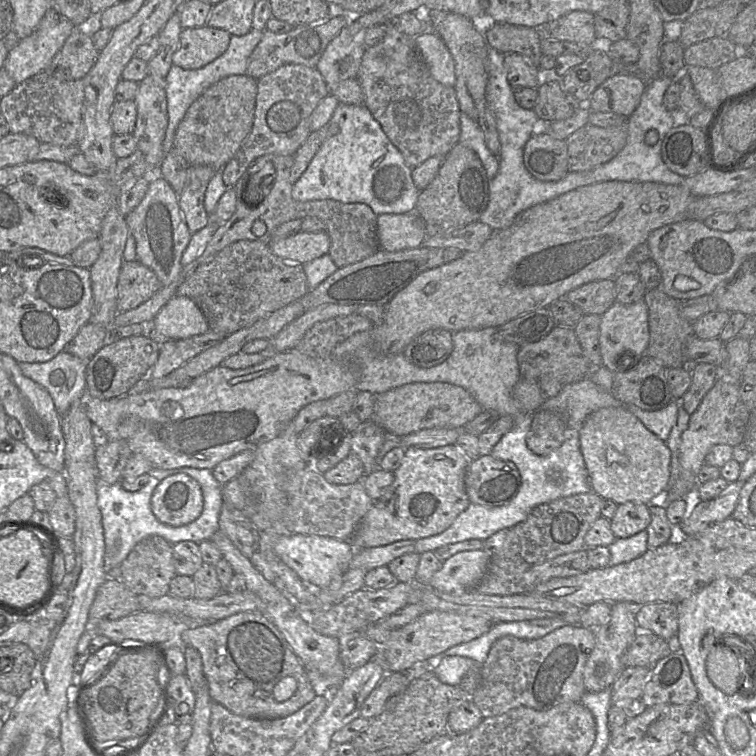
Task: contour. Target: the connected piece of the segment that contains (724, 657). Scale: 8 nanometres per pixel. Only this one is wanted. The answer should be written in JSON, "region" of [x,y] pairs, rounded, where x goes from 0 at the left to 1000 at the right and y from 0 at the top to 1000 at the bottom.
{"region":[[[946,852],[934,870],[934,889],[942,905],[960,919],[981,918],[974,888],[979,888],[974,864],[958,852]]]}

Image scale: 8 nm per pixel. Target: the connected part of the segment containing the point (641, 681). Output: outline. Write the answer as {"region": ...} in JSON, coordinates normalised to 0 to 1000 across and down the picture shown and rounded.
{"region":[[[861,882],[825,884],[808,907],[808,929],[829,938],[839,925],[848,923]]]}

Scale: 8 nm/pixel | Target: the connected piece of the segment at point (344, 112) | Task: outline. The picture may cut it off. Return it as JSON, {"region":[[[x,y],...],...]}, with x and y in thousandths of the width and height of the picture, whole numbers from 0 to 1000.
{"region":[[[450,136],[427,171],[430,184],[423,197],[388,246],[389,265],[406,267],[438,263],[454,269],[481,269],[489,272],[497,284],[549,282],[556,253],[546,242],[545,222],[537,217],[529,200],[519,190],[483,139]]]}

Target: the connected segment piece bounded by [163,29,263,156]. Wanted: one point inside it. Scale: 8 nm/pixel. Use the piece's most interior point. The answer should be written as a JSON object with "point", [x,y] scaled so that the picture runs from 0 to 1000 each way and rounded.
{"point":[242,115]}

